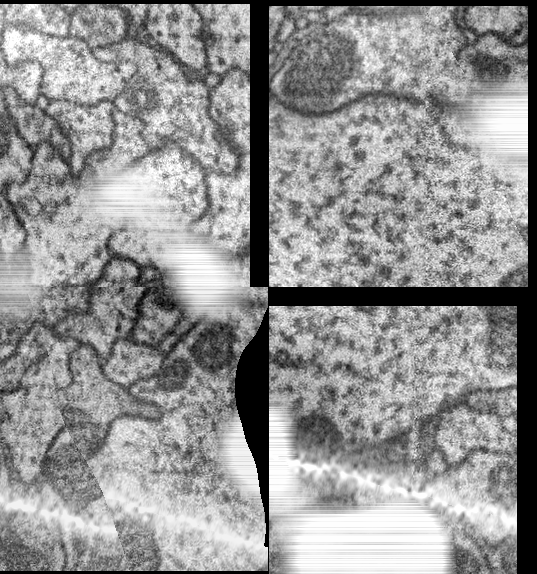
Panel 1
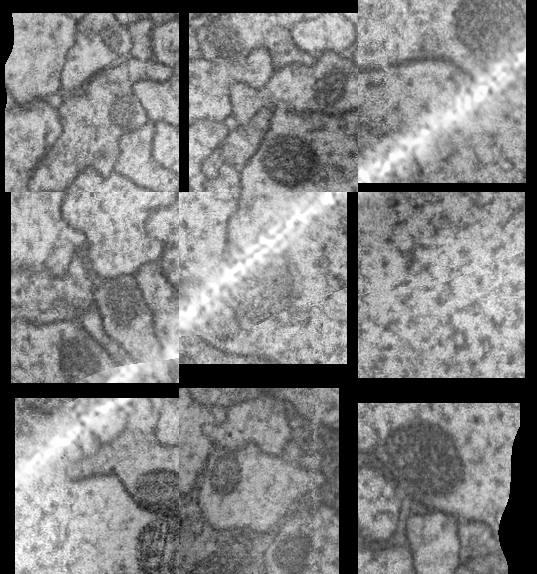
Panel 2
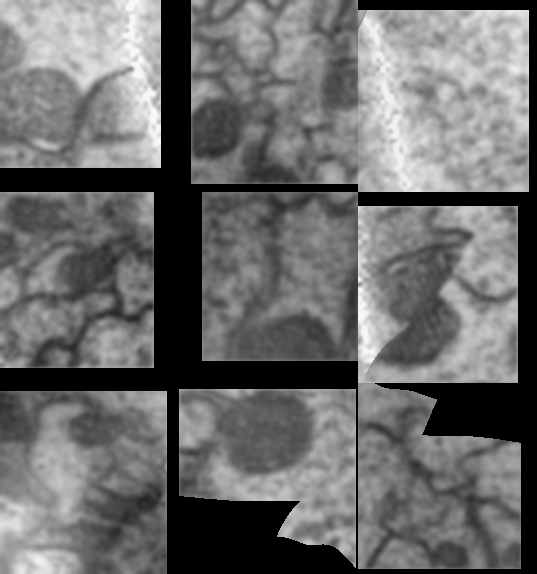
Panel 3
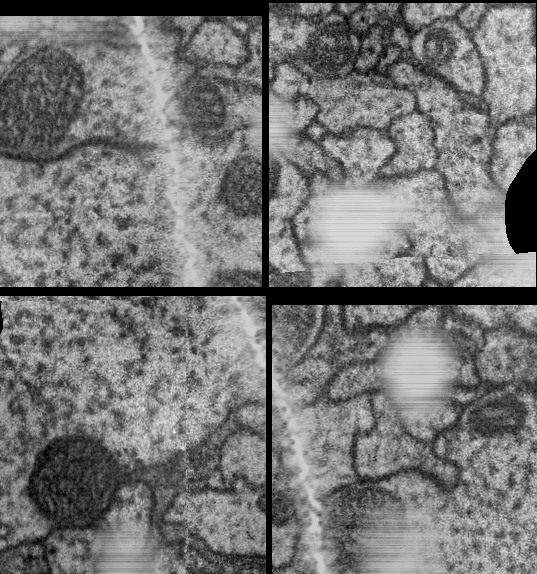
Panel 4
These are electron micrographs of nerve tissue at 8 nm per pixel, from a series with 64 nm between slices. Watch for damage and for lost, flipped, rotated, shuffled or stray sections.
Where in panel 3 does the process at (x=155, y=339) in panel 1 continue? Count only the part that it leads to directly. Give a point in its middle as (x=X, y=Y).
(x=66, y=271)

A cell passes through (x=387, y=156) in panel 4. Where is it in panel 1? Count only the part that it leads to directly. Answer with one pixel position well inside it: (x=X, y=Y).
(x=90, y=129)

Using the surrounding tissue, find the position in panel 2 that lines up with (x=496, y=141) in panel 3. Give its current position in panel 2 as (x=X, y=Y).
(x=441, y=178)

